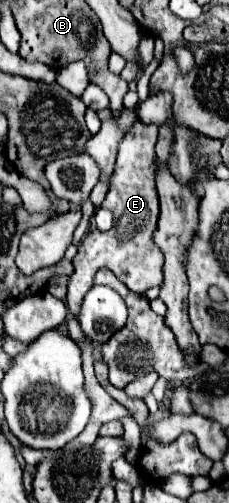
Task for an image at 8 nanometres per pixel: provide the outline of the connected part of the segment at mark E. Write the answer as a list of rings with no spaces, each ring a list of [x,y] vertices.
[[[134,122],[118,144],[118,160],[114,168],[114,176],[110,180],[110,190],[102,202],[102,208],[108,208],[114,214],[114,226],[108,232],[94,230],[86,234],[78,254],[74,256],[74,274],[68,282],[68,296],[66,306],[68,310],[78,316],[82,300],[86,292],[94,286],[94,276],[100,268],[110,268],[120,282],[124,282],[134,292],[146,292],[152,286],[162,282],[162,266],[164,254],[154,244],[152,234],[158,222],[158,192],[156,192],[156,146],[158,128],[144,126],[142,122]]]

